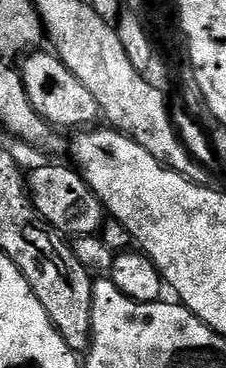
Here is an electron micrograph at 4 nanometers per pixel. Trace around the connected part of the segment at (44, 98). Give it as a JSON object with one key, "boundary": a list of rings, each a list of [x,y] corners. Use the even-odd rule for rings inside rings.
{"boundary":[[[43,50],[31,51],[29,55],[21,61],[23,64],[20,64],[22,85],[28,94],[28,102],[32,102],[36,114],[40,114],[51,126],[58,130],[61,130],[61,128],[86,130],[91,126],[97,125],[100,120],[100,113],[96,98],[92,98],[92,94],[88,90],[84,90],[84,86],[80,86],[80,78],[76,78],[72,74],[72,70],[68,70],[68,66],[64,66],[64,62],[58,59],[53,51],[42,51]]]}

